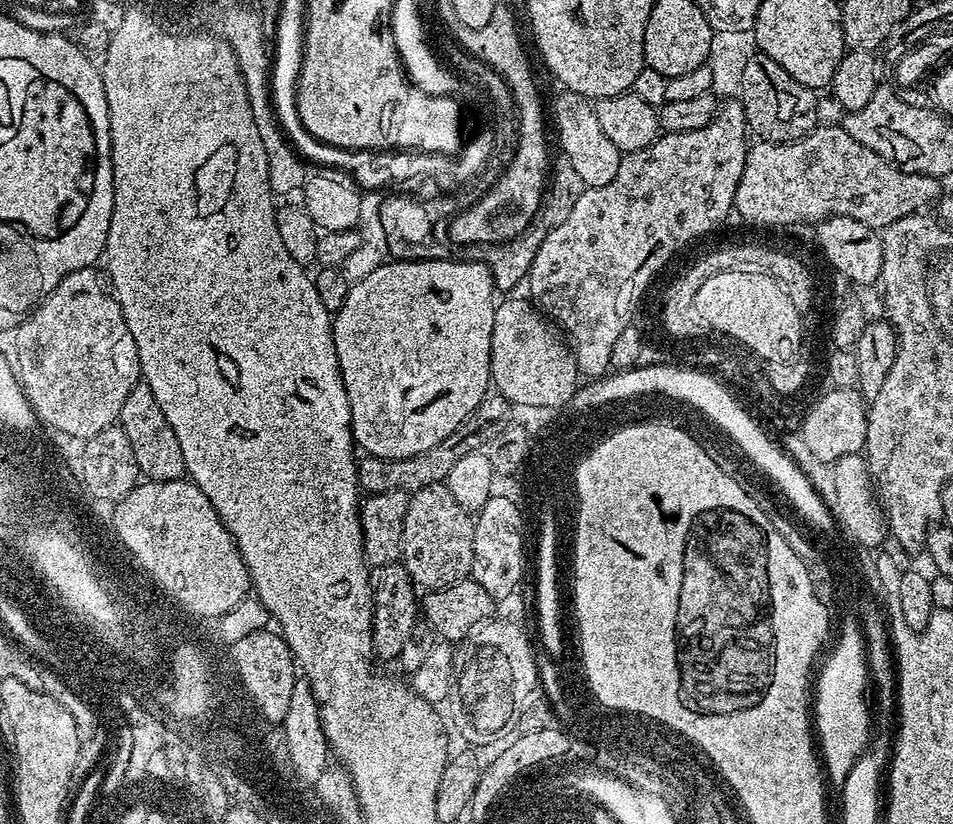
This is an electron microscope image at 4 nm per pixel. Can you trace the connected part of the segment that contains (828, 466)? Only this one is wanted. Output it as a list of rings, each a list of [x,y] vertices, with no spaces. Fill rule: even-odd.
[[[830,388],[799,421],[795,433],[785,437],[784,448],[790,457],[796,452],[808,452],[816,464],[824,464],[824,472],[832,472],[832,465],[846,453],[861,453],[868,429],[867,405],[859,389]]]

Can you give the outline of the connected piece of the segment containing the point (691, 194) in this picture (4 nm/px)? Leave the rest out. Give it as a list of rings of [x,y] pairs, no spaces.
[[[732,98],[719,105],[718,111],[713,116],[710,123],[702,126],[698,130],[686,130],[685,132],[664,132],[657,136],[650,146],[642,150],[634,150],[621,155],[618,174],[614,174],[611,182],[606,182],[606,186],[601,188],[585,188],[582,198],[574,202],[574,210],[566,217],[566,222],[553,224],[550,234],[546,234],[546,242],[542,242],[542,247],[538,250],[538,255],[534,258],[534,266],[530,266],[528,279],[526,281],[527,295],[531,297],[535,305],[541,312],[547,314],[562,329],[564,336],[570,341],[575,349],[579,375],[584,378],[597,378],[609,375],[612,363],[610,353],[614,350],[614,342],[622,335],[622,330],[626,330],[633,323],[632,315],[636,312],[636,307],[640,304],[640,299],[644,296],[644,291],[648,288],[648,283],[656,276],[656,271],[675,254],[679,248],[687,246],[691,240],[696,240],[699,236],[704,236],[707,232],[712,232],[724,219],[728,212],[733,211],[736,202],[736,191],[738,182],[742,178],[742,170],[746,166],[746,154],[750,147],[750,133],[744,106],[739,99]]]

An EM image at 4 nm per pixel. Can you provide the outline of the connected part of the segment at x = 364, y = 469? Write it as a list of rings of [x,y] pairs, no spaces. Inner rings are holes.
[[[489,394],[474,409],[471,416],[461,424],[459,432],[450,434],[441,444],[430,450],[422,450],[422,454],[414,454],[410,458],[398,458],[397,460],[365,455],[356,465],[356,473],[361,489],[368,494],[389,492],[390,490],[402,490],[413,494],[422,490],[423,487],[445,483],[456,459],[473,451],[474,444],[471,444],[464,436],[476,436],[479,432],[489,431],[488,433],[491,433],[497,427],[495,424],[507,414],[508,410],[510,410],[510,404],[503,396]]]

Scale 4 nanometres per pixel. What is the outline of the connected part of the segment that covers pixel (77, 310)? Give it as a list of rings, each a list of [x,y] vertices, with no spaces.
[[[91,267],[74,270],[74,274],[66,274],[66,278],[62,278],[62,282],[58,282],[58,286],[54,286],[54,290],[50,290],[48,297],[40,301],[29,312],[27,318],[14,329],[14,367],[16,377],[29,400],[29,406],[36,412],[36,417],[41,425],[49,424],[50,427],[57,428],[64,435],[64,438],[73,436],[76,439],[73,441],[76,442],[85,442],[94,435],[101,433],[102,430],[106,430],[107,427],[115,425],[120,419],[122,402],[126,402],[126,394],[130,394],[130,390],[134,390],[134,386],[141,383],[142,380],[138,346],[134,346],[134,334],[130,334],[130,326],[126,326],[126,318],[122,314],[120,303],[116,301],[115,295],[106,287],[102,276],[102,281],[100,281],[100,276],[96,271],[95,267]]]

